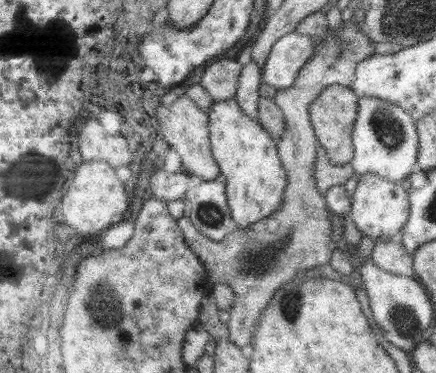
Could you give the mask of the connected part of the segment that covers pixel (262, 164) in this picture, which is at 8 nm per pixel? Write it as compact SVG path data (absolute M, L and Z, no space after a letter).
M235 98L215 100L207 112L211 151L226 177L225 193L232 218L240 229L269 217L283 203L287 172L277 153L277 143L260 121L242 112Z

